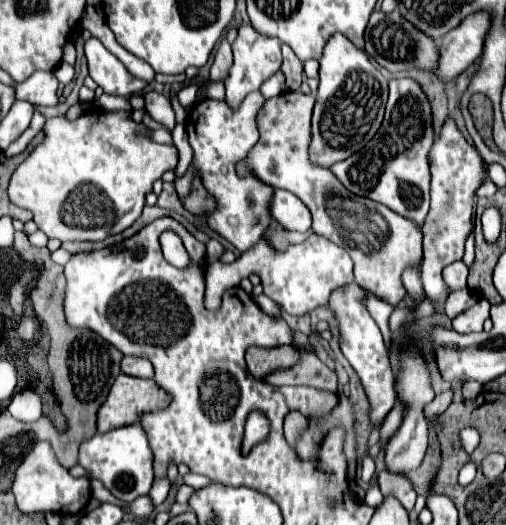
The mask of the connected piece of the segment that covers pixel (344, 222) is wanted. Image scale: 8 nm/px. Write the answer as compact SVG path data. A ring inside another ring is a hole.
M284 92L270 98L258 114L260 140L238 166L238 174L244 176L244 172L252 170L262 182L296 194L312 212L312 230L352 254L356 282L388 304L398 304L406 296L400 280L402 270L408 264L422 260L422 226L392 212L384 204L350 194L342 184L338 184L330 170L308 162L312 106L314 96L306 96L302 92ZM334 212L336 216L340 214L340 218L334 220Z

